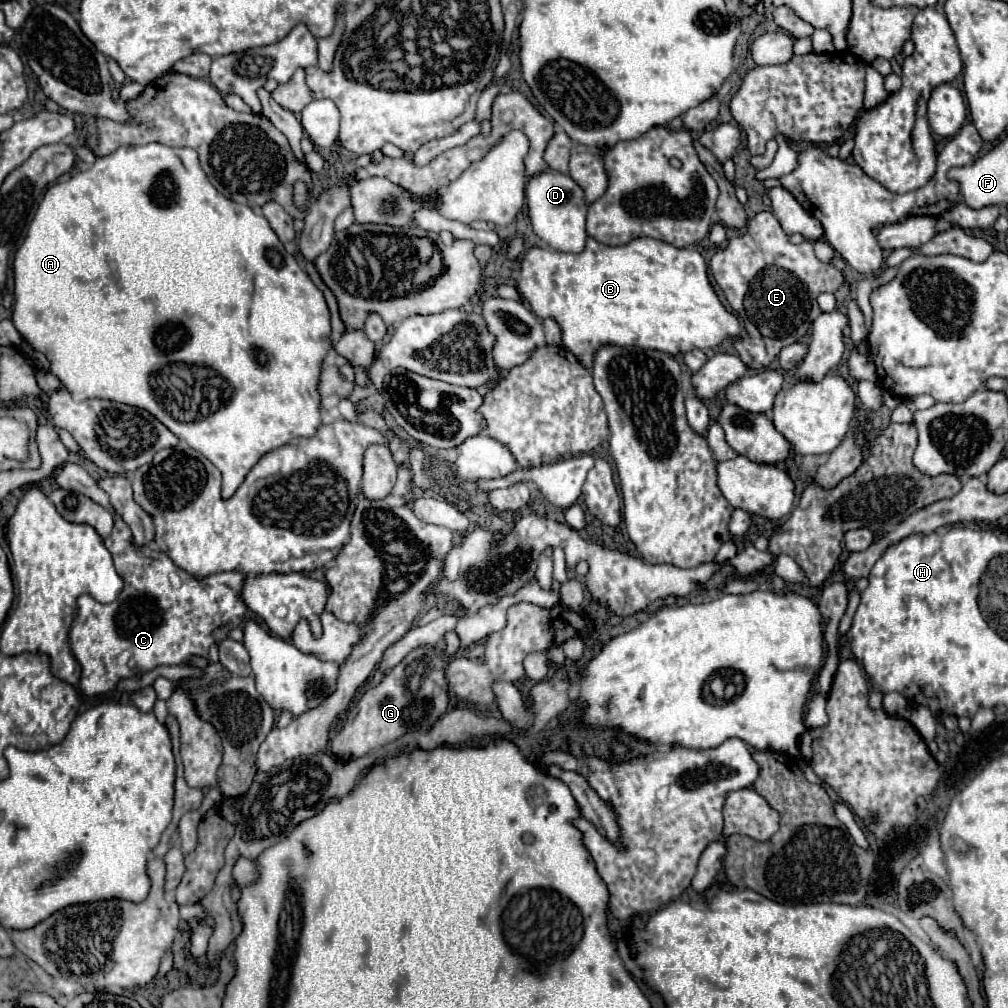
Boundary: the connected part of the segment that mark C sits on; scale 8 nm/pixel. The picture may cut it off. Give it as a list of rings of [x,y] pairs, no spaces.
[[[115,518],[115,528],[119,532],[111,532],[109,538],[105,538],[105,546],[113,554],[115,570],[125,580],[125,588],[111,604],[101,604],[89,594],[79,596],[77,616],[69,630],[69,648],[83,670],[79,688],[87,696],[111,692],[121,680],[137,676],[141,672],[149,672],[161,664],[175,666],[183,664],[183,660],[187,660],[189,656],[207,656],[209,646],[227,638],[229,630],[241,626],[247,614],[247,606],[239,598],[245,574],[219,572],[207,578],[195,578],[175,566],[165,552],[149,546],[135,546],[131,530],[121,518]]]

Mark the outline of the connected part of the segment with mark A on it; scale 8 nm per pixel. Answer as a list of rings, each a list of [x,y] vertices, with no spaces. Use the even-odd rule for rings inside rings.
[[[145,144],[145,146],[121,146],[121,148],[119,148],[119,150],[117,150],[117,152],[113,152],[113,154],[109,154],[109,156],[101,156],[101,158],[97,158],[97,160],[95,160],[95,164],[93,164],[93,166],[91,166],[91,168],[89,168],[89,170],[83,170],[83,172],[77,172],[77,174],[75,174],[75,176],[71,176],[71,178],[69,178],[69,180],[65,180],[65,182],[57,182],[57,184],[53,184],[53,186],[49,186],[49,188],[47,188],[47,192],[45,192],[45,196],[43,196],[43,200],[41,200],[41,204],[39,204],[39,208],[37,208],[37,212],[35,212],[35,218],[33,218],[33,222],[31,222],[31,226],[29,226],[29,232],[27,232],[27,238],[25,238],[25,242],[23,242],[23,244],[21,244],[21,248],[19,248],[19,250],[17,250],[17,252],[15,252],[15,256],[14,256],[14,258],[13,258],[13,263],[12,263],[12,271],[13,271],[13,278],[14,278],[14,292],[13,292],[13,297],[14,297],[14,304],[13,304],[13,308],[12,308],[12,316],[11,316],[11,320],[12,320],[12,322],[13,322],[13,326],[15,326],[15,328],[17,328],[17,332],[19,332],[19,334],[21,334],[21,336],[22,336],[22,337],[23,337],[23,339],[24,339],[24,340],[25,340],[25,342],[26,342],[26,343],[27,343],[27,344],[29,344],[29,346],[31,346],[31,348],[33,348],[33,350],[37,350],[37,352],[43,352],[43,354],[45,354],[45,356],[47,356],[47,360],[49,360],[49,364],[51,364],[51,366],[49,366],[49,370],[51,370],[51,374],[53,374],[53,376],[57,376],[57,378],[59,378],[59,380],[61,380],[61,384],[63,384],[63,386],[65,386],[65,388],[67,388],[67,390],[69,390],[69,394],[71,394],[71,396],[73,396],[73,398],[75,398],[75,400],[87,400],[87,398],[105,398],[105,400],[113,400],[113,402],[121,402],[121,404],[129,404],[129,406],[137,406],[137,408],[143,408],[143,410],[147,410],[147,412],[151,412],[151,414],[153,414],[153,416],[155,416],[155,418],[157,418],[157,420],[159,420],[159,422],[163,422],[163,424],[165,424],[165,426],[167,426],[167,428],[169,428],[169,430],[171,430],[171,432],[173,432],[173,434],[175,434],[175,436],[177,436],[177,438],[181,438],[181,440],[185,440],[185,442],[187,442],[187,444],[189,444],[189,446],[191,446],[191,448],[195,448],[195,450],[197,450],[197,452],[201,452],[201,454],[203,454],[203,456],[205,456],[205,458],[207,458],[207,460],[211,460],[211,462],[213,462],[213,464],[215,464],[215,466],[217,466],[217,468],[219,468],[219,470],[221,470],[221,474],[223,474],[223,492],[221,492],[221,496],[223,496],[223,498],[229,498],[229,496],[233,496],[233,494],[235,494],[235,490],[237,490],[237,488],[239,488],[239,486],[241,486],[241,482],[243,482],[243,478],[245,478],[245,476],[247,476],[247,472],[249,472],[249,470],[251,470],[251,468],[253,468],[253,466],[255,466],[255,462],[257,462],[257,460],[259,460],[259,458],[261,458],[261,456],[263,456],[263,454],[267,454],[267,452],[271,452],[271,450],[275,450],[275,448],[279,448],[279,446],[283,446],[283,444],[287,444],[287,442],[289,442],[289,440],[293,440],[293,438],[297,438],[297,436],[311,436],[311,434],[315,434],[315,432],[317,432],[317,428],[319,428],[319,426],[321,426],[321,408],[319,408],[319,392],[317,392],[317,380],[319,380],[319,370],[321,370],[321,362],[323,362],[323,358],[325,358],[325,354],[327,354],[327,352],[329,352],[329,348],[331,348],[331,340],[329,340],[329,334],[331,334],[331,318],[329,318],[329,310],[327,310],[327,304],[325,304],[325,298],[323,298],[323,294],[321,294],[321,290],[317,290],[317,288],[315,288],[315,284],[313,284],[313,282],[311,282],[311,278],[309,278],[309,276],[307,276],[307,274],[305,274],[305,272],[303,272],[303,270],[301,270],[301,268],[299,268],[299,264],[297,264],[297,262],[295,262],[295,258],[293,258],[293,256],[291,256],[291,254],[289,254],[289,252],[287,252],[287,250],[285,250],[285,248],[283,248],[283,244],[281,244],[281,242],[279,242],[279,238],[277,238],[277,234],[275,234],[275,232],[273,232],[273,228],[271,228],[271,226],[269,226],[269,222],[267,222],[267,220],[265,220],[265,218],[263,218],[263,216],[259,216],[259,214],[255,214],[255,212],[253,212],[253,210],[251,210],[251,208],[249,208],[249,206],[245,206],[245,204],[237,204],[237,202],[233,202],[233,200],[229,200],[229,198],[225,198],[225,196],[223,196],[223,194],[221,194],[221,192],[219,192],[219,190],[217,190],[217,188],[215,188],[215,186],[213,186],[213,184],[211,184],[211,182],[209,182],[209,178],[207,178],[207,174],[205,174],[205,172],[203,172],[203,170],[201,170],[201,166],[199,166],[199,158],[197,158],[197,152],[195,152],[195,150],[193,150],[193,148],[171,148],[171,146],[163,146],[163,144]]]

